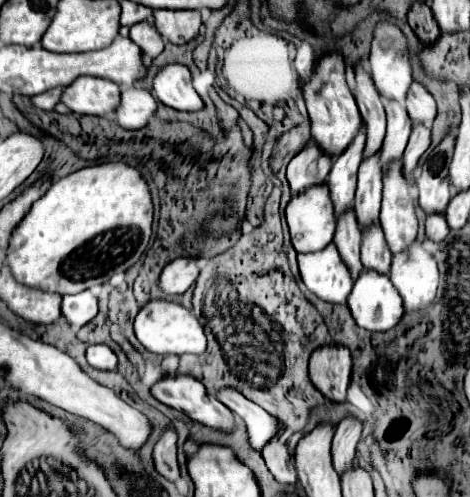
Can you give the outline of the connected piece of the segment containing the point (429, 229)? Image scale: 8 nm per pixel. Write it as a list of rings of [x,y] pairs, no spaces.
[[[429,215],[427,217],[427,225],[425,225],[425,237],[427,237],[427,241],[439,245],[447,235],[449,235],[447,221],[441,215]]]

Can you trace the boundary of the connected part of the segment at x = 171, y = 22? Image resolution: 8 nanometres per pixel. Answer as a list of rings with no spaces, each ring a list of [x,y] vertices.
[[[157,9],[153,13],[155,29],[161,37],[169,39],[175,45],[189,43],[201,29],[201,15],[199,11],[169,11]]]

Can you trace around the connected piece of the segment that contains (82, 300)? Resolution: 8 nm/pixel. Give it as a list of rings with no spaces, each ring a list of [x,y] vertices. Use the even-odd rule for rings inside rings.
[[[89,291],[65,295],[61,303],[61,313],[67,323],[77,331],[97,315],[97,297],[93,297]]]

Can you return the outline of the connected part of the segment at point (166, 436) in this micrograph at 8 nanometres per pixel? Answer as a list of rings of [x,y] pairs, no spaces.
[[[167,429],[161,433],[159,441],[153,447],[153,461],[155,469],[165,477],[165,479],[179,479],[179,467],[177,467],[177,433],[173,429]]]

